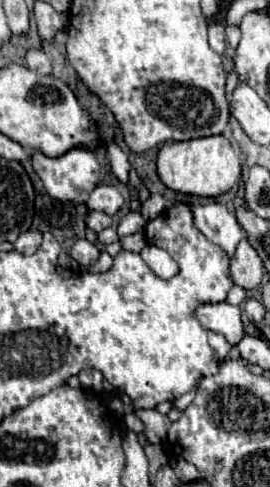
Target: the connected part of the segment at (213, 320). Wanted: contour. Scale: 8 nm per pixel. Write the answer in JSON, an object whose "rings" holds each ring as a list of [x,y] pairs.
{"rings":[[[227,302],[219,304],[201,304],[195,308],[195,318],[207,328],[221,332],[233,346],[243,338],[243,322],[239,306],[231,306]]]}

